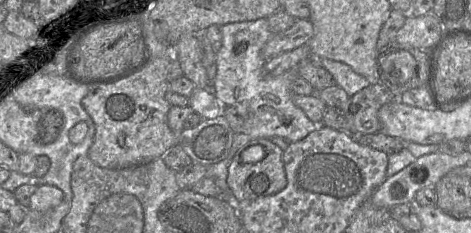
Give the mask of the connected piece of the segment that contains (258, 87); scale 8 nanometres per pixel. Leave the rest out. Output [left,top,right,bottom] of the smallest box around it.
[206,18,320,202]

